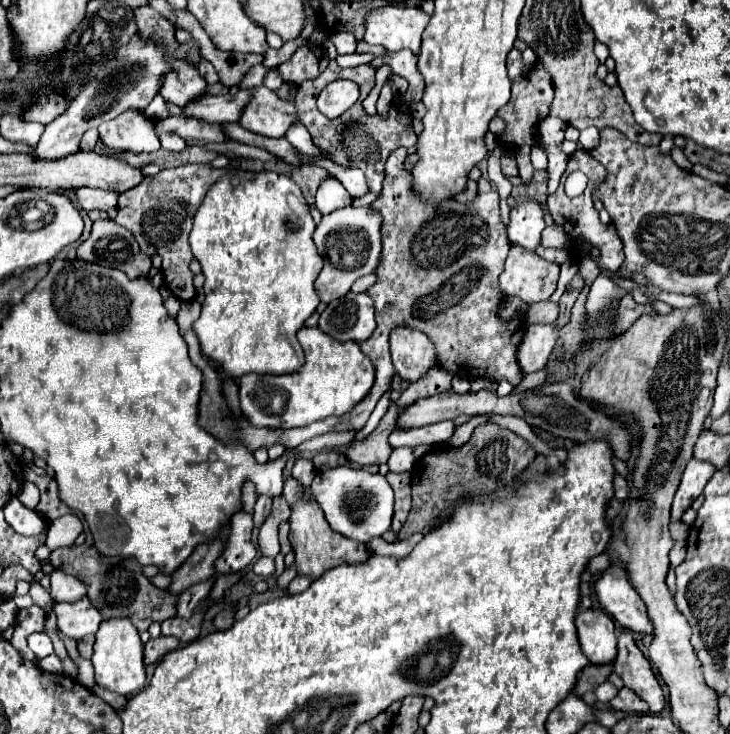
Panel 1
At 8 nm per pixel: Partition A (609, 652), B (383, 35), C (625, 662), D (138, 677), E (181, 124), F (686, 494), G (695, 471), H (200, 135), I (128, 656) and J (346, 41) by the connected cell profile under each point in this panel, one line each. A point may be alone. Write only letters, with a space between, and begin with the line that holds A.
A
B
C
D I
E H
F G
J

